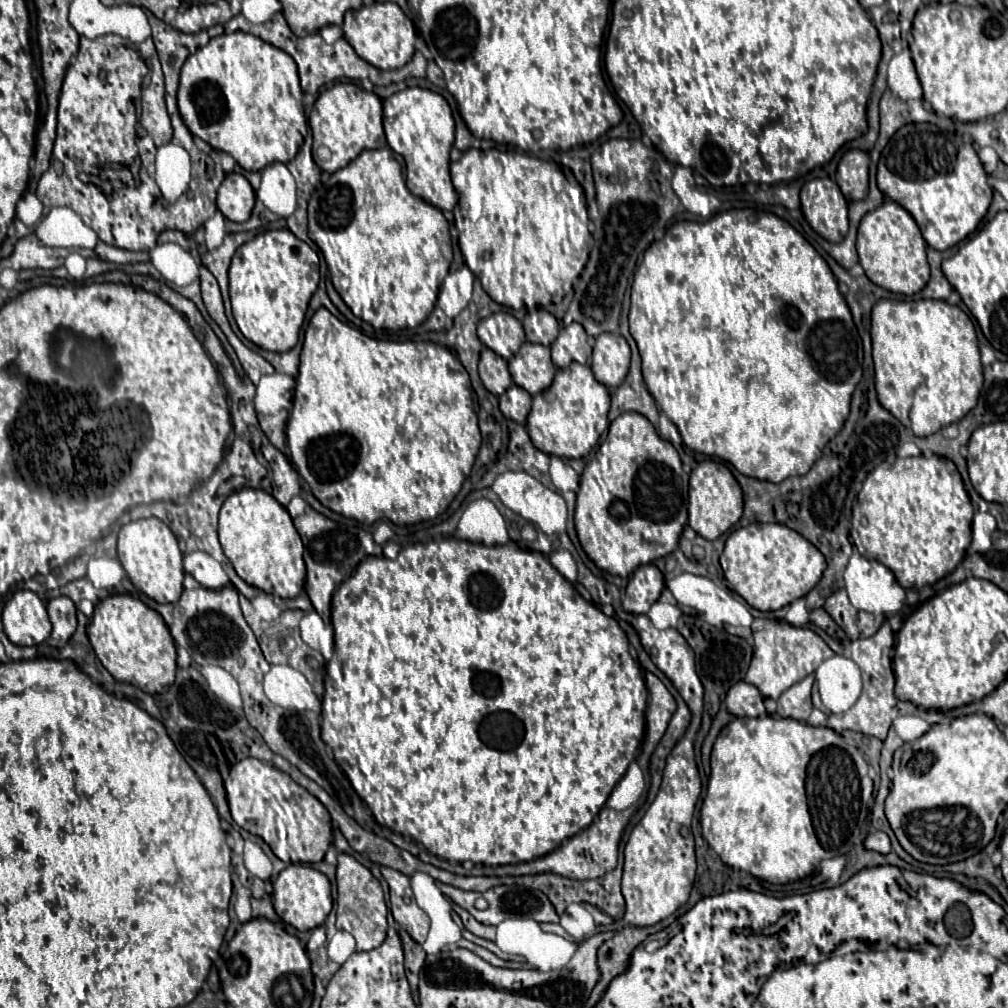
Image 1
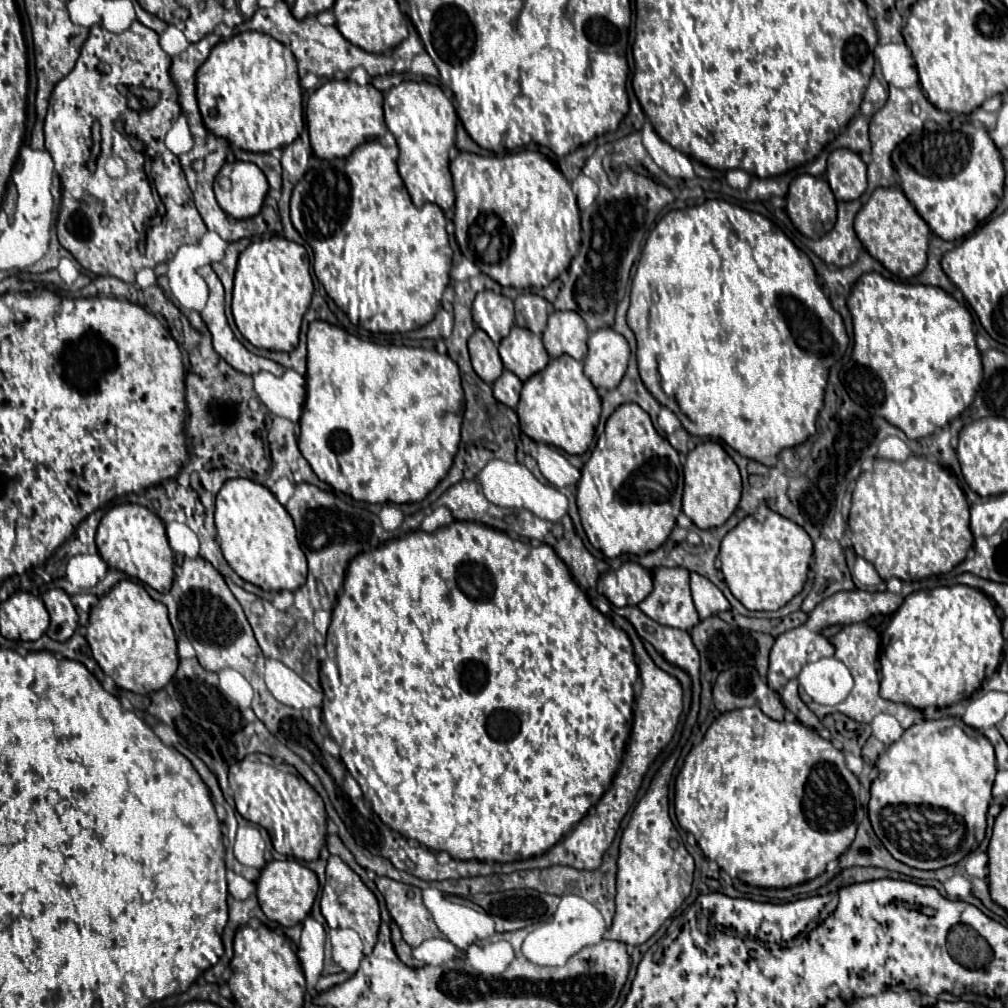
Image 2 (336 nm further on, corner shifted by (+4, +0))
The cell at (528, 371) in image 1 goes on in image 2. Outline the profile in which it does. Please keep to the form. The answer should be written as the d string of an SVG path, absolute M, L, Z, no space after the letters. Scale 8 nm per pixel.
M513 327L499 343L499 355L505 369L513 371L521 381L535 375L549 363L549 355L541 343L541 335L527 331L525 327Z

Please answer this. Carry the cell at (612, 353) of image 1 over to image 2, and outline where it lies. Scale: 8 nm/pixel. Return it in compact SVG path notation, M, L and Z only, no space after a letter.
M603 327L589 335L589 353L583 359L585 375L599 389L615 389L627 371L629 345L627 339L611 327Z

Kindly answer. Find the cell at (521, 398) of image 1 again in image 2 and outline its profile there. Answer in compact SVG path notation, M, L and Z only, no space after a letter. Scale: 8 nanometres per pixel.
M503 371L501 377L493 383L493 393L495 393L495 397L497 397L501 403L505 403L507 407L515 409L517 403L519 403L521 385L523 385L523 383L521 383L521 379L519 379L515 373Z

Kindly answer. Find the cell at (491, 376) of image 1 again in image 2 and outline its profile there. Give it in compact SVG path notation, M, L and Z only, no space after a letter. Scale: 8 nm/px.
M475 329L475 333L469 339L469 355L475 373L485 381L493 383L503 373L503 361L497 353L495 343L489 339L489 335L483 329Z

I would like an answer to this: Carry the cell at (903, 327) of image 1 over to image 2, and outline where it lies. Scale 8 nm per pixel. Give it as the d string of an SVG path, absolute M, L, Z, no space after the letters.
M863 273L857 279L851 295L847 297L847 307L849 307L851 317L853 317L853 353L851 353L851 365L853 367L849 367L849 375L847 375L851 379L845 379L843 385L849 393L849 397L857 405L861 405L867 413L887 419L891 425L899 427L907 435L907 439L921 439L921 437L931 435L935 429L947 425L951 419L961 415L965 411L965 407L969 407L973 403L975 391L979 389L979 383L983 379L981 353L975 345L975 333L973 333L973 317L971 317L969 309L965 305L961 305L959 301L955 301L947 291L943 291L941 287L933 287L933 285L899 283L899 281L893 281L893 279L885 279L881 273Z

